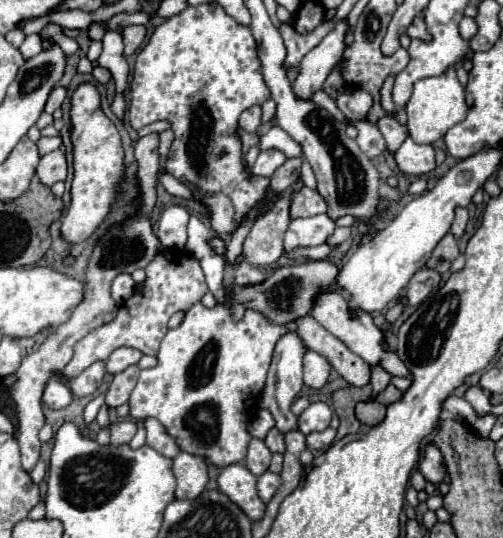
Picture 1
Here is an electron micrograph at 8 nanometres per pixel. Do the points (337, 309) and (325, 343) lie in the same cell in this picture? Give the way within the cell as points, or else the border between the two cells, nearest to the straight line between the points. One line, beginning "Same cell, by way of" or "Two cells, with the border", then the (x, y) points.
Two cells, with the border (310, 315), (325, 330), (328, 330), (333, 336), (344, 342), (351, 352), (361, 356), (372, 367)

